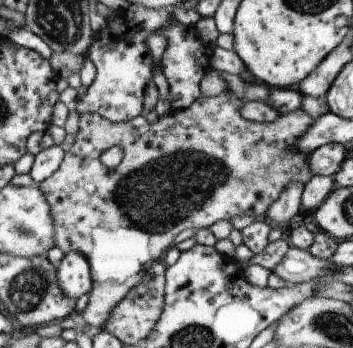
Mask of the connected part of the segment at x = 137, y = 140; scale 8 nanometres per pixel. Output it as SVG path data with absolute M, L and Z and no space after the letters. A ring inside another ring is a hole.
M229 90L214 97L199 97L192 102L187 108L171 110L164 118L158 118L157 122L149 123L143 115L132 118L124 123L114 123L104 116L97 113L85 113L79 117L79 131L73 146L64 156L60 169L44 180L40 185L46 194L47 200L51 203L52 213L56 222L56 246L63 253L79 251L86 255L90 261L91 274L94 279L94 288L91 289L90 298L87 307L82 312L83 319L87 324L99 331L103 330L106 322L110 320L110 314L114 312L115 305L125 298L129 290L133 289L139 281L142 280L143 272L145 272L145 264L153 264L155 260L161 260L161 254L165 252L165 246L171 246L171 240L175 238L175 234L179 234L185 228L204 228L208 229L214 222L227 221L230 222L234 217L239 215L247 215L248 217L261 216L266 214L266 210L271 203L278 200L278 196L284 191L290 183L304 184L311 178L312 172L308 167L309 154L303 151L296 151L294 145L296 140L314 123L313 120L301 107L279 115L271 122L248 121L238 113L238 108L243 104ZM118 146L122 148L122 162L118 168L108 169L102 163L102 154Z

